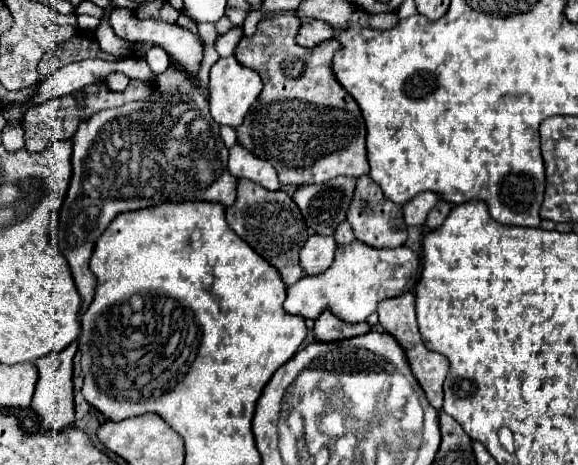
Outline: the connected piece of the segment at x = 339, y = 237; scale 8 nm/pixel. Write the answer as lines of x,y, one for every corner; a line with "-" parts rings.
343,222
343,224
339,224
339,228
335,230
333,238
335,238
335,242
337,242
339,246
353,242
353,240
355,240
355,236
353,236
353,228
351,228
351,224
349,224
349,222

